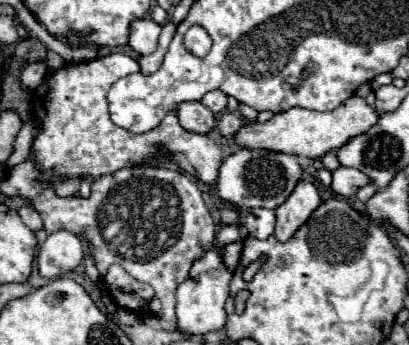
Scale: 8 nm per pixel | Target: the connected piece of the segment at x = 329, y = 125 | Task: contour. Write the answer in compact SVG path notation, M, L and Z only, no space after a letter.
M355 94L331 112L291 108L287 112L275 114L269 122L263 122L263 124L247 122L245 128L237 132L233 142L241 148L265 148L271 152L285 152L285 154L295 154L295 156L305 156L315 160L315 158L323 158L331 150L343 148L351 138L365 134L377 122L379 122L379 114L375 112L375 108L371 108L365 102L365 98Z

